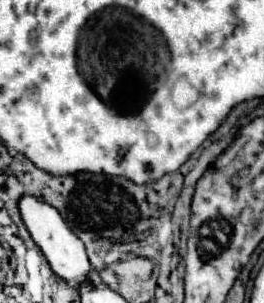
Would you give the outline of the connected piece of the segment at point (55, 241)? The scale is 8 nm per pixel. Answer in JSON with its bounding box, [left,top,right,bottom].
[18,195,92,287]

